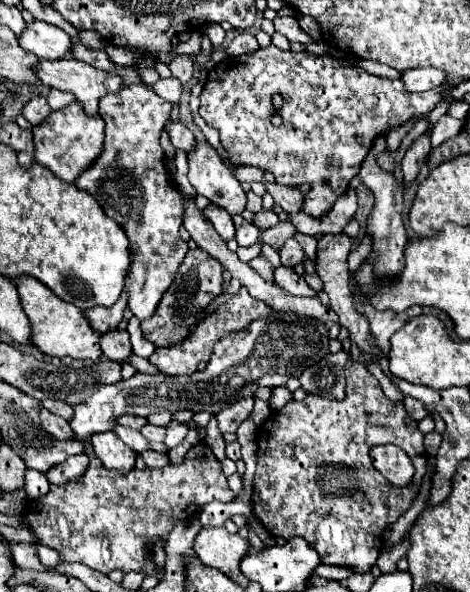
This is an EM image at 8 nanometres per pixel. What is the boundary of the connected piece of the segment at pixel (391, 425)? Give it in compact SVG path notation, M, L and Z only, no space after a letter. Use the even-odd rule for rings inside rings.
M347 361L345 363L345 379L347 379L347 387L345 387L345 399L343 401L329 401L329 399L323 399L323 397L317 397L317 395L307 395L303 401L289 401L283 409L275 411L257 431L257 473L255 473L255 479L253 479L253 515L263 523L263 527L271 533L271 535L277 535L277 537L283 537L283 539L291 539L291 537L303 537L309 547L315 547L315 551L319 551L319 557L321 557L321 563L323 565L339 565L339 567L351 567L355 573L367 573L371 571L371 567L375 565L379 553L381 553L381 547L383 547L383 541L381 541L381 535L383 531L387 529L387 525L393 525L413 503L413 499L417 497L419 493L419 485L421 485L421 477L425 475L425 463L427 463L427 457L425 457L425 447L423 447L423 433L419 431L417 427L417 421L411 419L411 415L407 415L405 411L405 405L403 401L391 401L379 381L367 371L367 367L363 363L355 363L355 361ZM385 443L393 443L397 447L401 447L403 451L407 451L411 457L413 457L413 465L417 465L415 469L415 477L413 477L413 483L409 487L395 487L391 485L385 477L381 477L381 473L373 467L371 463L371 457L369 457L369 451L371 447L375 445L385 445Z

